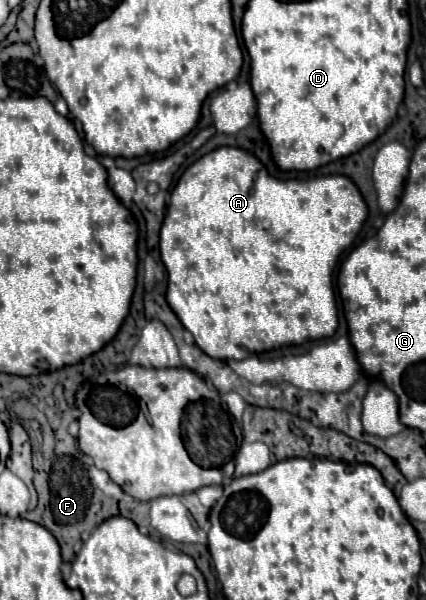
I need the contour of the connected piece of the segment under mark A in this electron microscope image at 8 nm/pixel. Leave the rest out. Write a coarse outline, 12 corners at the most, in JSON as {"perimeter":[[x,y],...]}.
{"perimeter":[[217,148],[159,232],[167,304],[217,360],[337,330],[367,218],[345,176]]}

